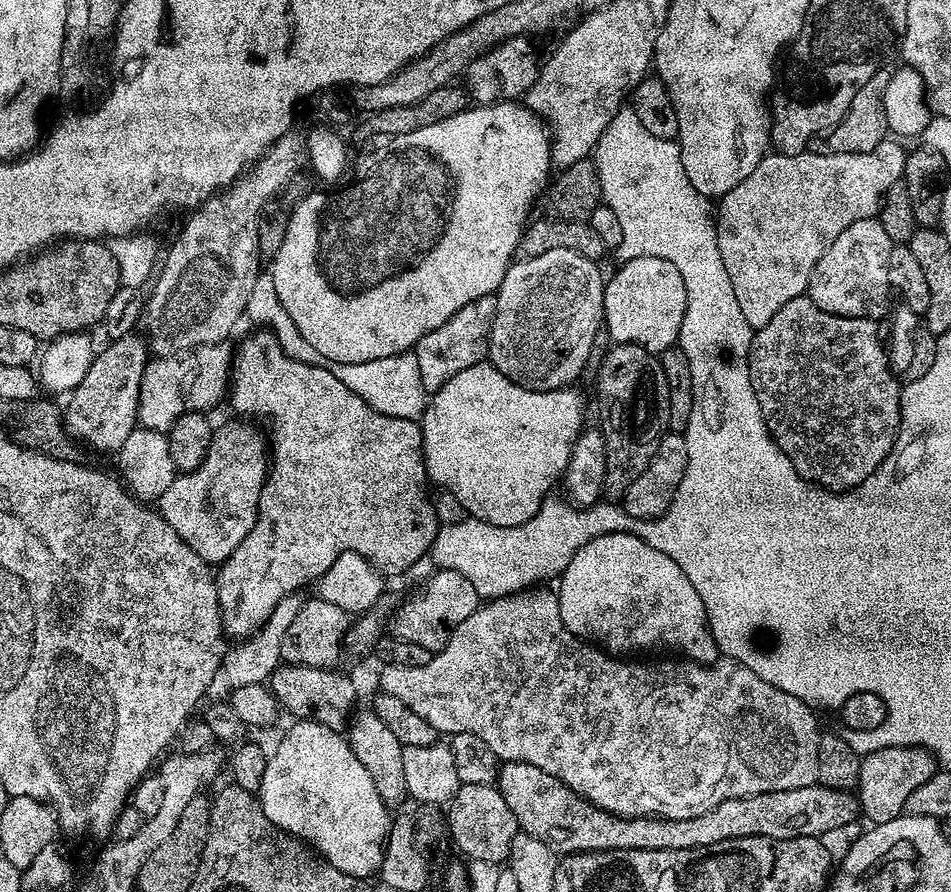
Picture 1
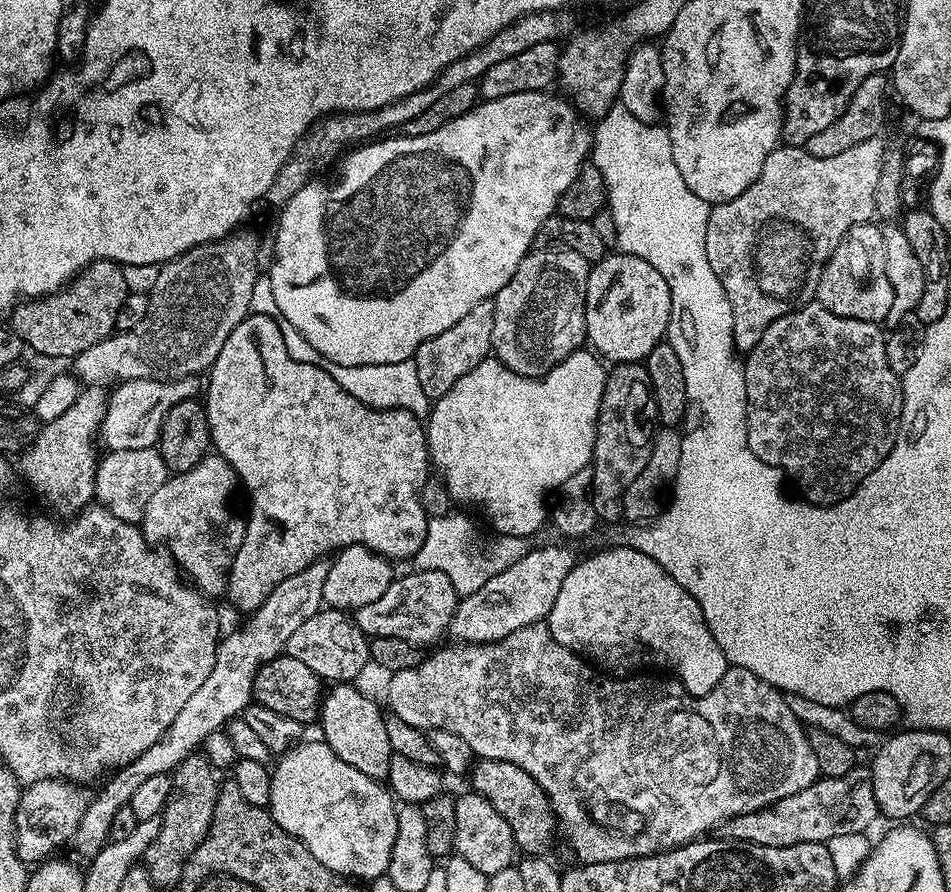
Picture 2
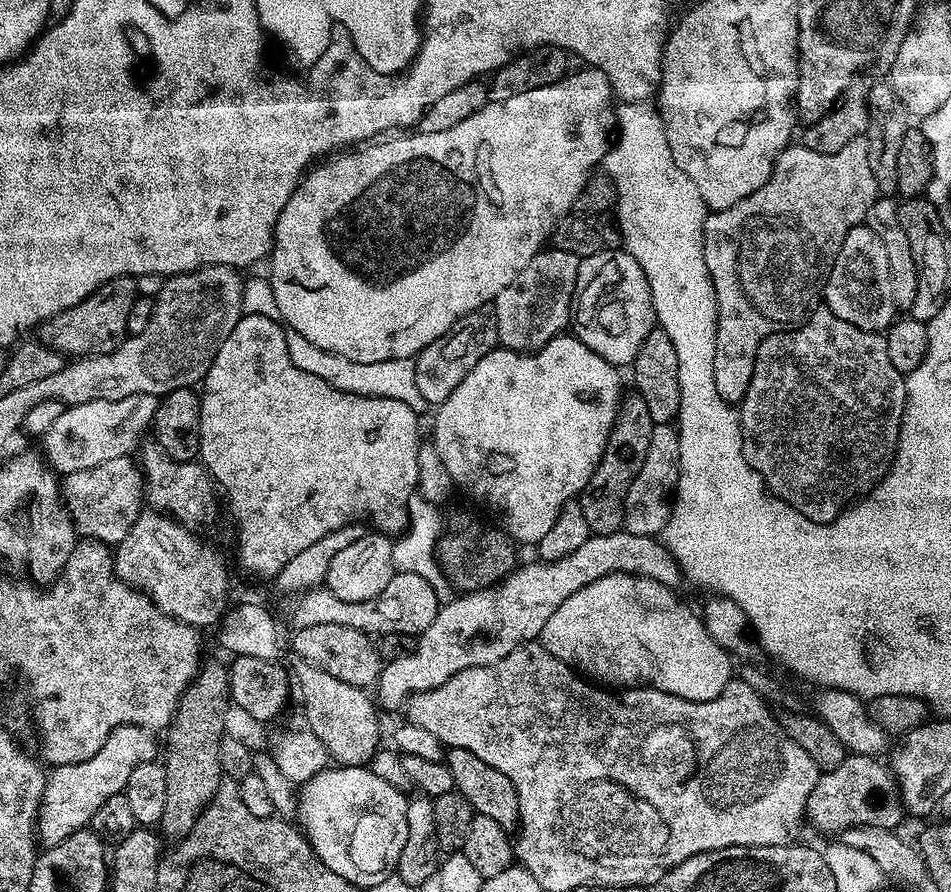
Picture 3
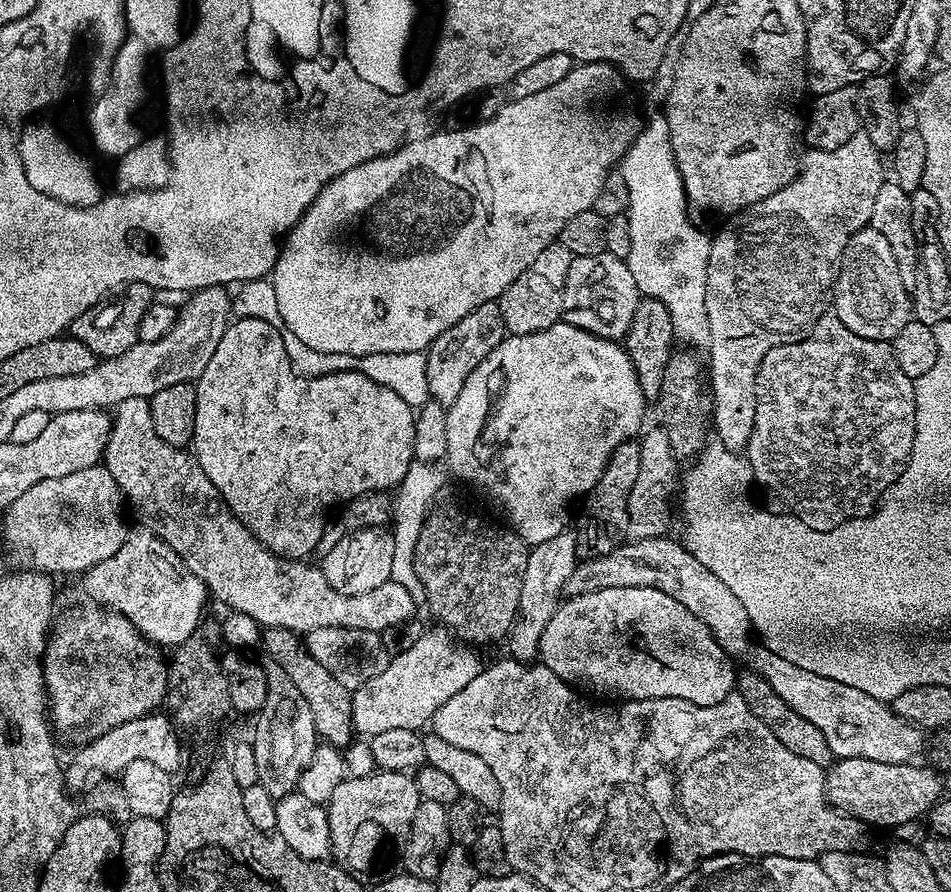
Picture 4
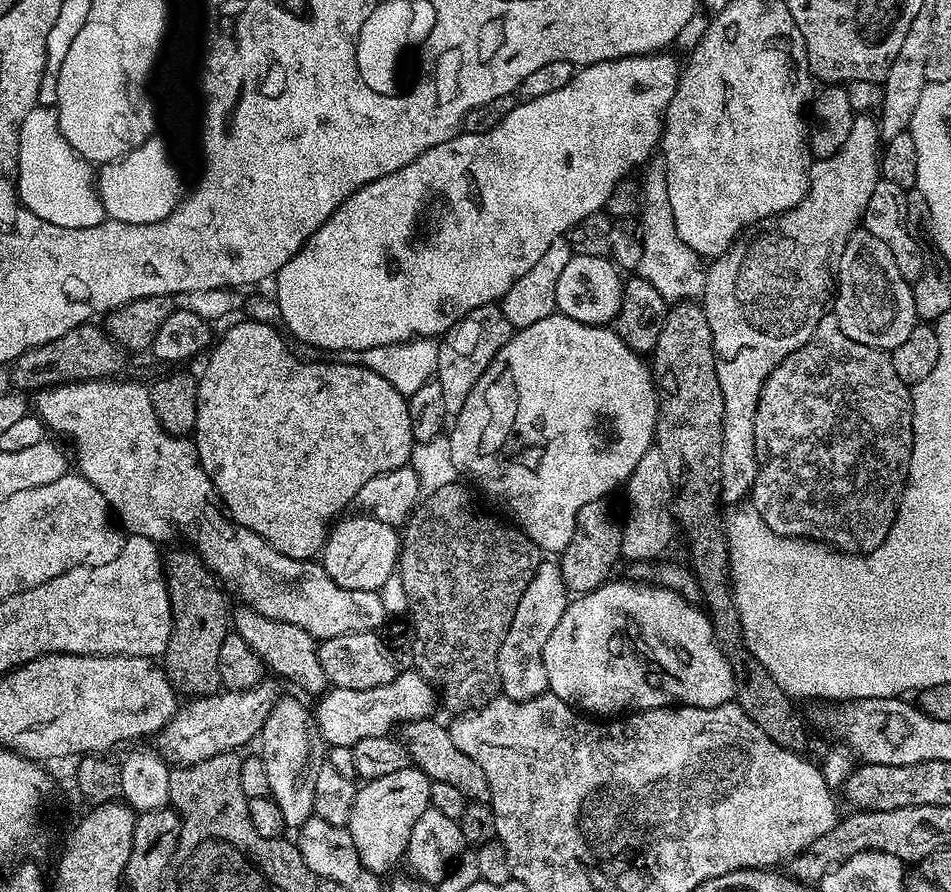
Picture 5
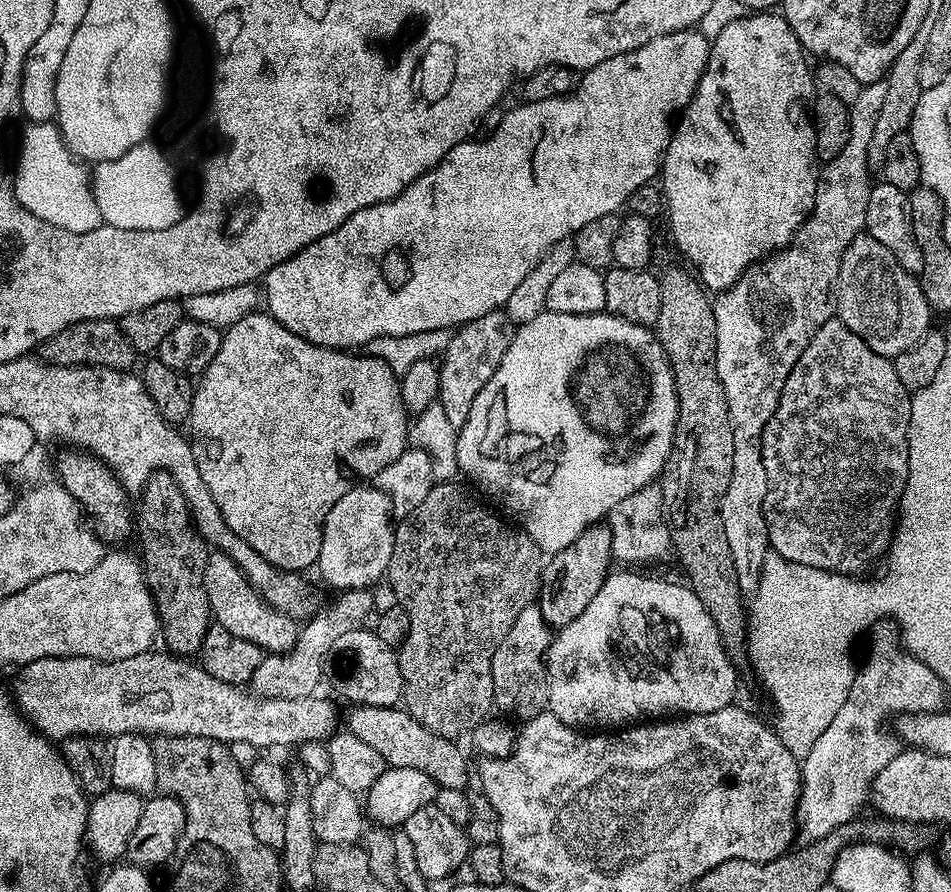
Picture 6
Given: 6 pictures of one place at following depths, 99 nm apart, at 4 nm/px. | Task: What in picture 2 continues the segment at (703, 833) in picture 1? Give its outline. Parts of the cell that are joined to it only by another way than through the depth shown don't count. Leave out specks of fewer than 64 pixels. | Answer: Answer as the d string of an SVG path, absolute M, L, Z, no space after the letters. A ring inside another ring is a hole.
M477 759L470 769L471 776L471 791L486 798L486 801L506 818L507 825L513 830L517 849L521 853L524 851L524 854L543 853L544 840L551 838L552 831L554 833L557 831L558 821L542 786L538 786L534 778L530 778L526 770L522 770L522 766L514 766L514 762L501 760ZM857 766L841 776L824 776L815 780L813 784L806 786L806 790L798 790L798 794L790 794L790 798L782 798L778 802L767 804L757 812L738 814L734 819L720 825L718 832L721 837L738 842L750 842L758 846L794 846L806 842L822 844L842 834L867 833L868 827L878 820L879 816L880 807L874 796L871 771L867 767Z

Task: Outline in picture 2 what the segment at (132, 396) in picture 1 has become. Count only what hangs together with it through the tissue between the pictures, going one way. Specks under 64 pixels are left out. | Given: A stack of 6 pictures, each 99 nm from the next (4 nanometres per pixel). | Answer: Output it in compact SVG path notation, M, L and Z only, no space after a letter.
M81 387L74 406L70 406L62 418L47 421L19 457L21 474L32 483L33 490L57 512L57 517L71 518L83 512L93 499L96 490L98 433L108 398L109 393L103 387Z

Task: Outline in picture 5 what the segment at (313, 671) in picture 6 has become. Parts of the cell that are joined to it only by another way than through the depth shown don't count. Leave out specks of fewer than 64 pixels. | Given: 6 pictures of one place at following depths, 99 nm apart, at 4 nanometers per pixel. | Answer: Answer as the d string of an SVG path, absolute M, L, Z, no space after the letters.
M265 678L260 681L258 686L254 686L250 690L242 690L241 692L220 690L211 696L193 699L191 702L188 702L190 704L186 705L185 708L183 705L176 715L172 717L172 723L167 724L159 733L159 751L169 765L183 766L185 764L193 764L194 762L206 762L206 758L214 758L214 754L241 750L240 748L246 747L251 740L253 743L259 737L270 710L276 705L277 700L282 695L282 689L279 686L281 687L275 679Z

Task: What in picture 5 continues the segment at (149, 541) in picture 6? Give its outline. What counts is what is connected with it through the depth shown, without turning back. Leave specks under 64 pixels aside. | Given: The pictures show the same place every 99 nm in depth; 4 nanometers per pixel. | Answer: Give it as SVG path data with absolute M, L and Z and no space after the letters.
M185 550L185 552L172 552L169 556L167 553L167 555L163 557L162 563L164 565L164 580L168 583L168 597L172 603L172 633L170 634L168 645L166 646L166 650L164 651L164 655L162 657L162 667L164 671L167 672L168 680L172 684L172 687L179 690L181 693L186 692L190 698L211 696L221 687L220 671L218 670L218 646L222 646L222 642L226 639L226 637L228 637L228 633L230 631L230 604L227 604L227 602L224 601L223 594L225 595L225 593L217 587L218 581L216 577L213 576L209 568L204 565L202 558L197 552Z

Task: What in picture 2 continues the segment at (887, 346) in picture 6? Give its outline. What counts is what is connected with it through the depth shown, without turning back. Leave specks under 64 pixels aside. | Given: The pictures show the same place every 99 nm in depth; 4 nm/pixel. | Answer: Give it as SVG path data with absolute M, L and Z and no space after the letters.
M872 222L855 224L828 259L816 291L816 300L826 310L855 320L887 321L894 290L890 290L890 278L886 278L884 233L874 225Z

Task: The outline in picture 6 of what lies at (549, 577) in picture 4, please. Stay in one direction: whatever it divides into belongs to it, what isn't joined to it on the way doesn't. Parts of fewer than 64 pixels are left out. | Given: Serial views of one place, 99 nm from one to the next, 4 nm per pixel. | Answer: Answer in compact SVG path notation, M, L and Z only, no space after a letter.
M533 604L518 614L506 638L499 643L491 663L493 703L497 709L518 716L520 720L532 719L547 709L549 684L546 657L551 637L552 630L545 622L539 605Z

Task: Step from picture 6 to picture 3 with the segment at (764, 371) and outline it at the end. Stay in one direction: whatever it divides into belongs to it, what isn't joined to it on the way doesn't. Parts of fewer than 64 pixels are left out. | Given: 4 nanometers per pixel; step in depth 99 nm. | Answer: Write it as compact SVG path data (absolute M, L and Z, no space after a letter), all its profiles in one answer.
M867 135L854 138L838 154L818 154L796 142L784 148L770 178L754 194L729 208L709 211L704 220L704 261L716 291L716 349L714 384L724 400L744 399L754 374L758 346L770 334L787 332L803 324L822 300L828 271L846 242L846 234L864 223L864 215L878 199L874 174L870 174Z

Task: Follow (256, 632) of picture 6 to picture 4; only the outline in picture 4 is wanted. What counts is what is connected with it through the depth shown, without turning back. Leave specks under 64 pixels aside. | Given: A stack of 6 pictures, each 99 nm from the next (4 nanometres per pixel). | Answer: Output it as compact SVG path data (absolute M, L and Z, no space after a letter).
M264 628L262 644L268 647L268 652L272 655L271 659L279 664L282 670L286 670L286 674L294 682L294 686L298 686L298 690L302 690L302 698L306 698L306 702L310 706L310 714L314 714L317 737L329 745L351 745L354 729L352 726L352 697L349 689L344 688L342 682L338 682L338 678L334 678L330 674L330 670L326 670L326 666L314 662L314 658L297 633L285 628Z

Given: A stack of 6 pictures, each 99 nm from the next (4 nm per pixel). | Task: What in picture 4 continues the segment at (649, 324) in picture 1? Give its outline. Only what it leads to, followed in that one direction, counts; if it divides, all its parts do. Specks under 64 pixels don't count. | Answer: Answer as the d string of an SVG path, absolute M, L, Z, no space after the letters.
M607 251L589 256L573 256L564 279L562 320L603 340L620 342L632 329L641 299L642 293L636 285L634 274L628 269L627 259L614 257Z

